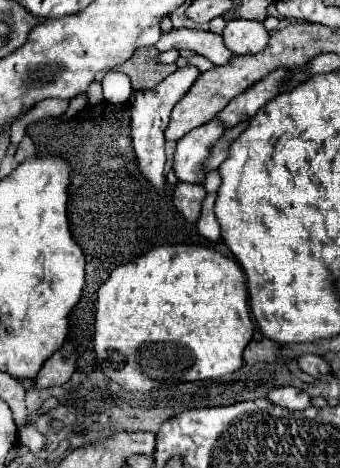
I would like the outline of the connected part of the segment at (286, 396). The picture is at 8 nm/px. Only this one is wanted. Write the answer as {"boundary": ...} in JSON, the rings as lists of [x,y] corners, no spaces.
{"boundary":[[[276,388],[276,392],[268,394],[268,400],[288,410],[306,410],[310,406],[310,394],[300,388]]]}

